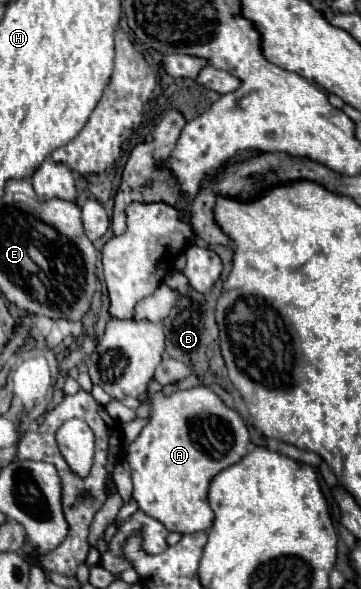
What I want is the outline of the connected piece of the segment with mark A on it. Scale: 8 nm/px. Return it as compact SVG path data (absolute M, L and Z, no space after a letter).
M195 386L189 390L173 392L171 396L159 392L151 400L151 422L141 430L139 438L125 448L125 458L131 466L133 498L147 516L159 520L169 532L205 532L213 526L215 518L207 502L209 482L221 470L237 464L237 460L241 460L247 454L247 446L249 436L245 422L233 408L225 406L225 402L211 388Z

